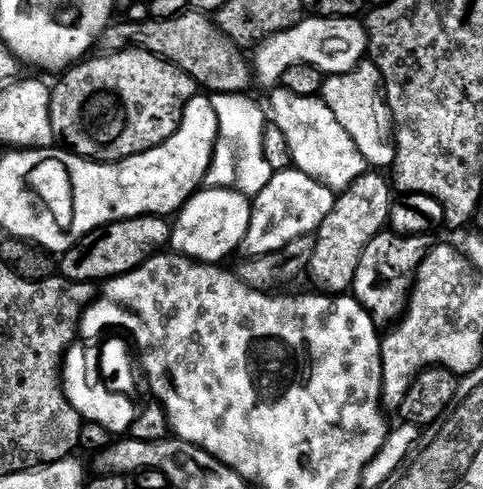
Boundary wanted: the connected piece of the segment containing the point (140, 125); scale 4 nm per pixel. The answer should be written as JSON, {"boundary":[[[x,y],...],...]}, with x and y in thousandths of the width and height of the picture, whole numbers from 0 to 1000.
{"boundary":[[[271,96],[255,106],[207,110],[201,123],[190,121],[176,121],[139,141],[106,182],[108,213],[101,221],[110,274],[139,309],[176,327],[238,335],[242,327],[259,327],[321,303],[364,272],[383,217],[410,192],[402,157],[350,123],[290,98]]]}

